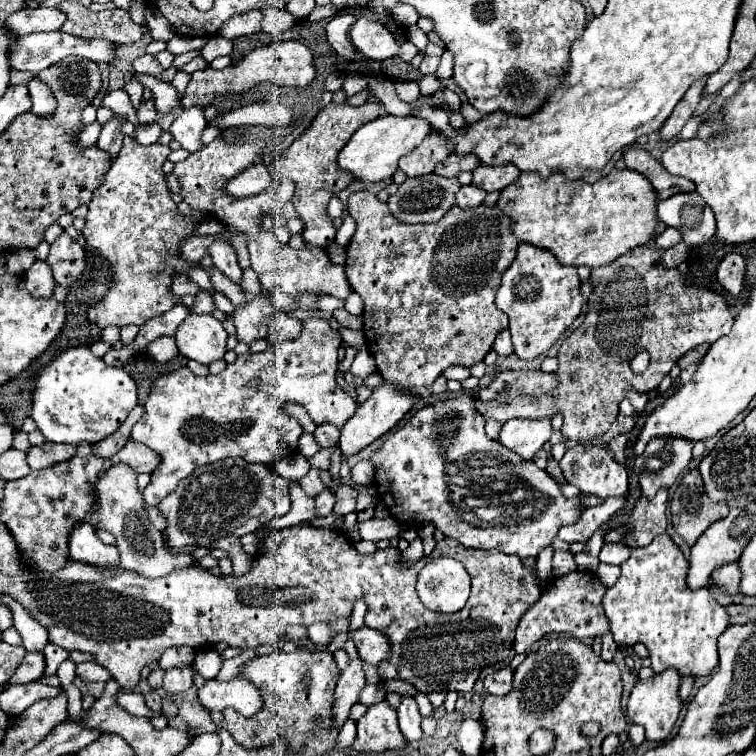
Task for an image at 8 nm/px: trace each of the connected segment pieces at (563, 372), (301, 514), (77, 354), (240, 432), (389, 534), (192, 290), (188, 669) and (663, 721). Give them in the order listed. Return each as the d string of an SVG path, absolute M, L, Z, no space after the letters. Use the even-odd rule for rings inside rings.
M649 245L635 247L633 251L621 255L613 263L605 267L591 269L593 293L589 297L589 311L579 329L575 329L559 349L559 387L543 397L515 397L507 403L483 403L475 399L475 411L485 419L497 419L501 423L509 419L551 419L555 415L563 417L561 433L577 443L591 441L609 431L619 415L619 403L627 397L627 391L633 389L637 393L649 393L659 387L661 379L669 375L671 367L685 355L689 349L701 343L715 343L719 337L727 335L735 323L735 315L731 313L723 295L697 285L683 285L683 275L679 269L667 269L661 263L661 255ZM645 349L651 357L647 371L633 373L631 359L637 351Z
M289 481L289 489L291 489L291 501L293 501L291 511L287 515L268 523L268 530L281 529L281 527L287 527L287 525L297 525L297 523L311 521L311 519L317 517L313 499L309 495L305 495L305 491L299 487L299 483Z
M71 347L45 363L35 375L31 417L51 443L99 443L127 419L137 405L137 387L125 369L109 367L89 347Z
M309 319L309 321L303 323L303 331L301 331L301 335L299 335L295 341L285 341L285 343L281 343L281 345L269 345L263 353L247 353L247 355L239 355L237 361L231 363L231 365L227 365L227 369L225 369L223 373L219 373L219 375L197 377L197 375L191 373L189 367L181 367L181 369L177 369L177 371L173 371L173 373L161 375L161 377L153 383L153 389L151 389L149 399L147 399L147 403L145 403L145 413L143 413L143 417L141 417L141 419L133 425L133 429L131 429L131 439L133 439L133 441L147 445L149 449L153 449L153 451L161 457L161 463L157 465L155 473L151 473L151 483L149 483L147 489L143 491L143 499L145 499L145 503L149 503L149 505L159 505L159 501L161 501L163 497L167 497L167 495L177 487L177 483L179 483L181 479L185 479L187 475L191 475L193 469L199 467L199 465L207 465L207 463L213 463L213 461L219 461L219 459L225 459L225 457L241 457L241 459L245 459L245 461L249 461L249 463L275 465L275 463L281 461L285 455L293 455L293 453L297 451L297 439L301 437L303 429L301 429L299 421L297 421L297 419L291 419L291 417L287 415L287 411L283 409L283 405L289 403L289 401L303 405L305 411L311 415L311 419L313 419L315 425L331 423L331 425L335 425L335 427L343 427L345 421L355 413L357 405L355 405L355 401L353 401L353 399L351 399L351 397L337 385L337 381L335 381L335 375L337 375L337 363L339 363L339 361L337 361L337 353L339 353L339 347L341 347L341 345L343 345L343 339L341 339L339 331L331 329L331 325L329 325L325 319Z
M385 517L385 519L367 519L363 523L359 523L359 533L365 541L381 541L381 539L393 539L399 537L401 533L401 523L395 521L393 517Z
M175 277L173 293L179 295L179 297L183 297L183 295L197 295L199 287L189 277Z
M183 665L183 667L173 667L165 673L163 679L163 689L173 695L179 691L187 691L189 687L193 687L193 675L195 675L195 665Z
M667 669L659 675L653 675L649 681L637 681L633 691L631 691L631 697L629 697L629 703L627 703L627 719L631 723L637 723L645 729L645 739L647 741L653 741L653 743L659 743L659 741L665 741L669 737L669 733L673 731L673 725L675 721L679 719L679 713L681 713L681 701L679 701L679 673L675 669Z

